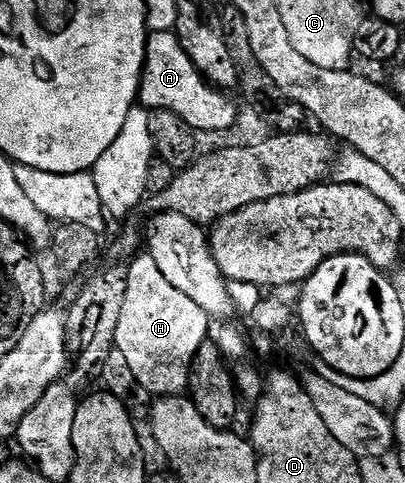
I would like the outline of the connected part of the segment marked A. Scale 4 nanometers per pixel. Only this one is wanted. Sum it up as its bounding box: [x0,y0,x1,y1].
[138,31,241,131]

